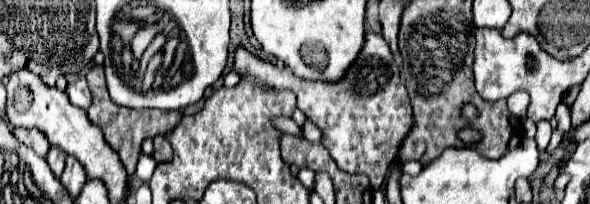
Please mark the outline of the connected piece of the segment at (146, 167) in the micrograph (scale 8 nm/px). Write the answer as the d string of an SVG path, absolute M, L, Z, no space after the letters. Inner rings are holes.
M140 153L140 157L138 157L138 165L136 165L136 177L142 181L142 183L148 183L150 181L150 177L152 177L152 173L154 173L154 169L156 169L156 161L154 161L154 157L150 157L150 155L146 155L146 153Z

